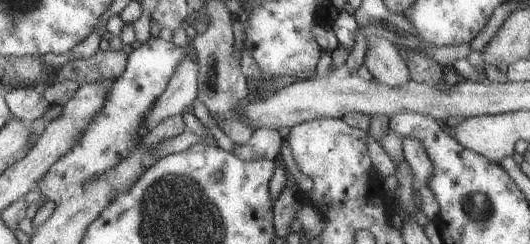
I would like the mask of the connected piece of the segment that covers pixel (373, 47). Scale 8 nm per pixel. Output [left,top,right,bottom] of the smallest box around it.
[362,35,409,87]

